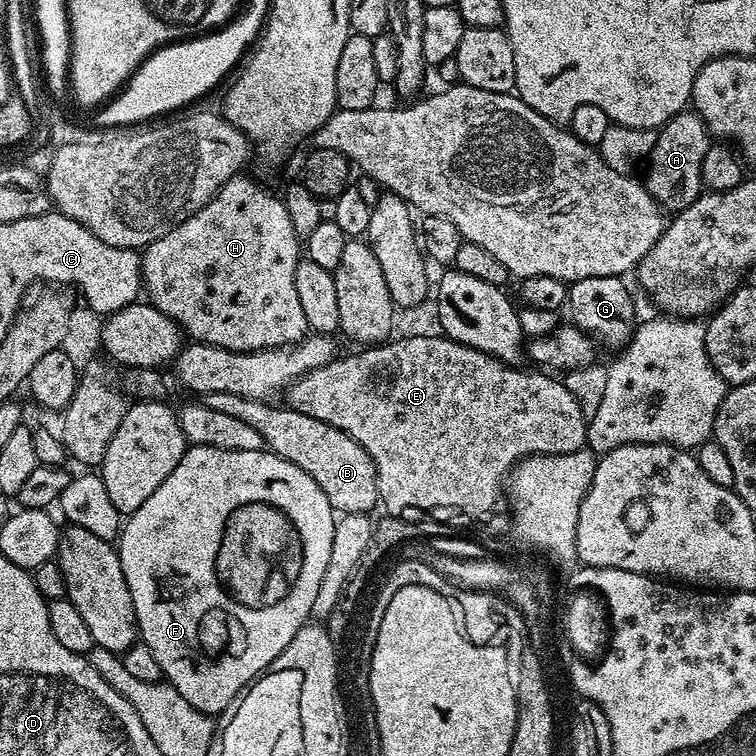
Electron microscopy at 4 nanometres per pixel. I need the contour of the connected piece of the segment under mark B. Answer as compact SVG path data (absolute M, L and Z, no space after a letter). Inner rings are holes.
M206 394L202 397L202 403L210 406L210 410L219 410L221 414L239 418L246 422L246 426L258 430L264 439L264 448L306 470L306 474L310 474L310 478L322 486L322 494L326 494L330 506L337 513L371 513L372 507L377 507L380 495L374 462L370 454L366 454L366 450L362 450L362 446L350 438L350 434L326 422L318 422L318 418L310 418L310 414L302 414L287 406L272 408L276 406L263 400L242 398L238 394Z

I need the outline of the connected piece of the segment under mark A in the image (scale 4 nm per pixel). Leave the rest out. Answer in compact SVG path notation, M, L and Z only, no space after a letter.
M692 110L679 112L658 129L657 141L646 159L648 173L642 176L642 183L665 213L675 214L686 210L686 206L690 206L702 194L702 159L711 145L711 133L700 116Z

